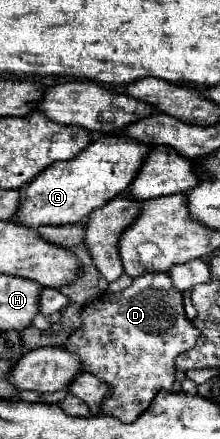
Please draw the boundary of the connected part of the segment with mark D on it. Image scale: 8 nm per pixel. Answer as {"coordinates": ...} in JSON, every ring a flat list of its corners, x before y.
{"coordinates":[[144,273,120,293,106,293,82,309,82,327,76,329,66,349,80,357,82,371,110,385,100,413,132,423,148,409,160,389,172,391,174,359,192,349,200,331,190,323,182,307,182,293,172,287,166,273]]}

